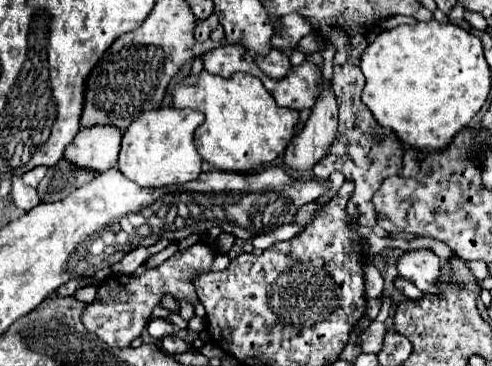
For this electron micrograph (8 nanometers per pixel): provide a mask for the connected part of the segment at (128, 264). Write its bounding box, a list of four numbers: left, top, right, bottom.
[112,239,172,275]

